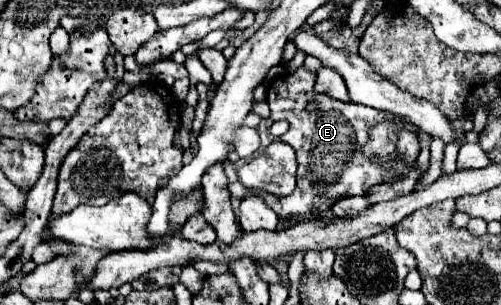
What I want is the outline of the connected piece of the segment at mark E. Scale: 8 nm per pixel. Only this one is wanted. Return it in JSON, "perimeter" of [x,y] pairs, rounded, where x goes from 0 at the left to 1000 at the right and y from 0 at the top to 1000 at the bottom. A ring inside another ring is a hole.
{"perimeter":[[[607,216],[595,223],[587,243],[571,243],[547,262],[535,282],[531,328],[539,341],[539,387],[523,393],[515,413],[519,439],[519,485],[531,485],[547,446],[539,439],[539,413],[555,393],[571,393],[579,426],[559,452],[563,466],[579,472],[591,492],[595,518],[595,603],[579,643],[535,643],[539,682],[555,708],[623,708],[619,721],[663,721],[659,682],[667,662],[727,636],[735,610],[750,610],[758,597],[778,597],[782,557],[762,557],[762,518],[727,518],[723,472],[735,459],[735,420],[750,400],[782,393],[782,374],[747,361],[739,348],[719,348],[707,334],[679,334],[651,308],[627,302],[631,249],[619,243]],[[619,334],[635,334],[635,361],[627,374],[611,367]],[[527,407],[527,413],[523,413]],[[758,531],[758,544],[754,544]]]}

